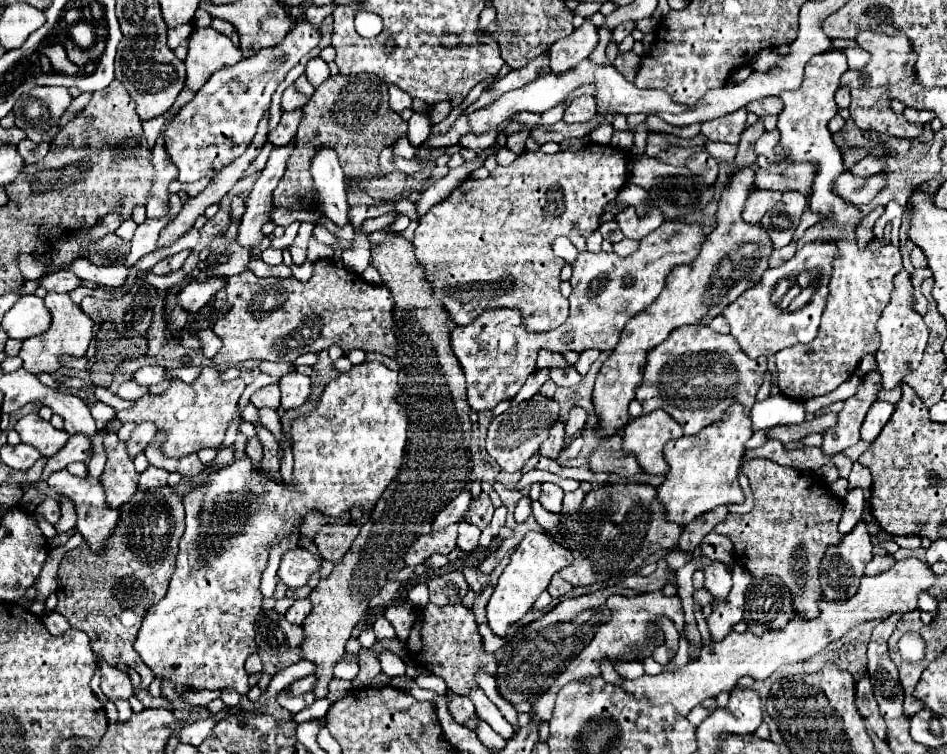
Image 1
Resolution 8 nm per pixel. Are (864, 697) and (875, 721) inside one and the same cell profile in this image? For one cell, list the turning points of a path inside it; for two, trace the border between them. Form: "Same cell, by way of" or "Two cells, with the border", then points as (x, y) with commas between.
Same cell, by way of (873, 708)

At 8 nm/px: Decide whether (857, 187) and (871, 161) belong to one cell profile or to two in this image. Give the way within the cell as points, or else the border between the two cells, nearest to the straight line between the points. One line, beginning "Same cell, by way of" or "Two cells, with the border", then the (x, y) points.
Two cells, with the border (850, 171), (852, 172), (852, 174), (855, 174), (859, 177), (868, 177), (873, 176), (874, 174), (883, 173)

